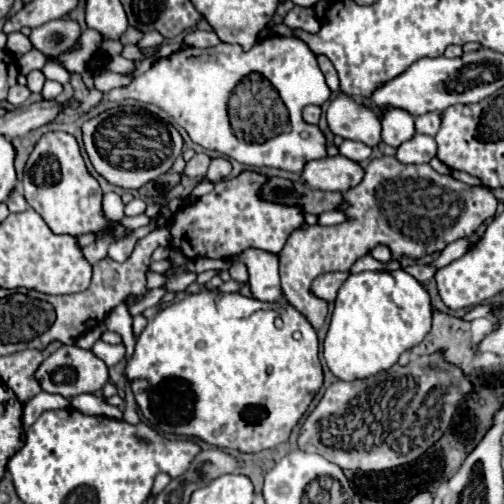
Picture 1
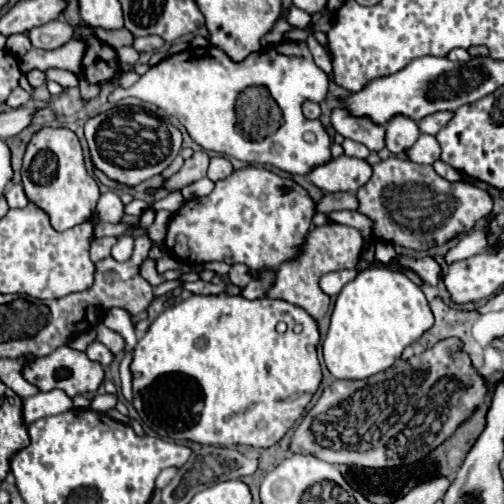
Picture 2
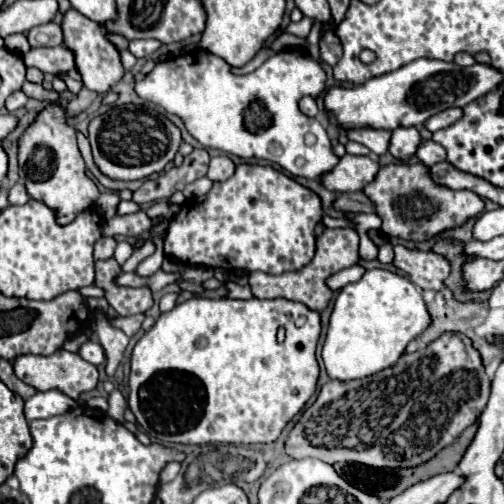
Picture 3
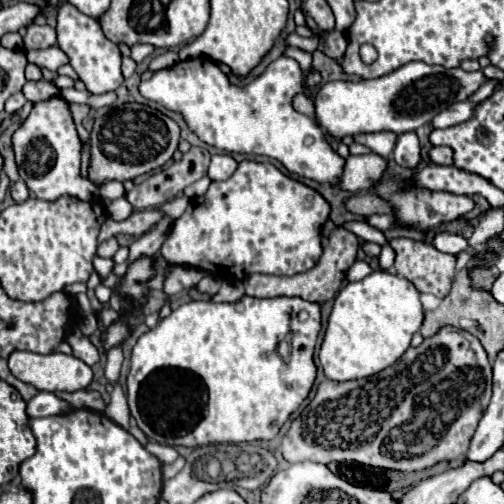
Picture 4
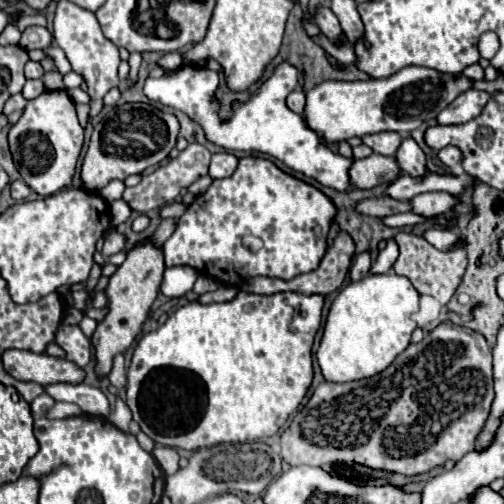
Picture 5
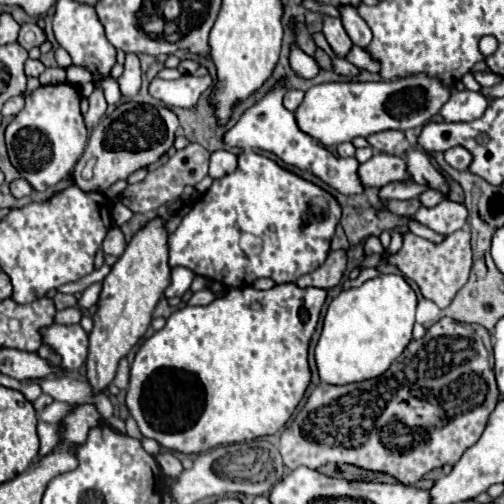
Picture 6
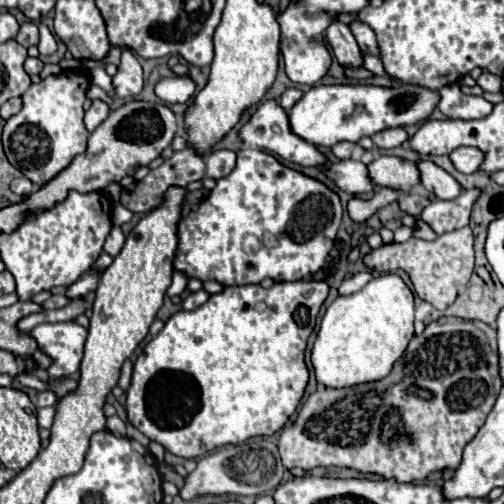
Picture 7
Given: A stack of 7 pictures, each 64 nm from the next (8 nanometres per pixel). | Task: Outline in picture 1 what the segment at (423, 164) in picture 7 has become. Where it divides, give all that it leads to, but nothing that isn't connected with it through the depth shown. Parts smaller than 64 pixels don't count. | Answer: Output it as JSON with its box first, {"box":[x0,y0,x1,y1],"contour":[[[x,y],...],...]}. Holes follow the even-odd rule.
{"box":[380,108,414,148],"contour":[[[386,108],[380,112],[382,122],[382,140],[396,148],[400,140],[408,140],[408,136],[414,136],[414,118],[404,112],[402,108]]]}

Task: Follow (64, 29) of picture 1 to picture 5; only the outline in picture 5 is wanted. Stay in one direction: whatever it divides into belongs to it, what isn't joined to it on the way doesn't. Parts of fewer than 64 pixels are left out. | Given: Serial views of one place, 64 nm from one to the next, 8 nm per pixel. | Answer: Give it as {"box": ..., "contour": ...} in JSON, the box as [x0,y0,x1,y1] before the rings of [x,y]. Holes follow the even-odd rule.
{"box":[20,26,52,50],"contour":[[[28,26],[24,32],[22,32],[22,40],[20,40],[20,46],[24,50],[34,50],[34,48],[48,48],[52,42],[52,34],[42,28],[42,26]]]}

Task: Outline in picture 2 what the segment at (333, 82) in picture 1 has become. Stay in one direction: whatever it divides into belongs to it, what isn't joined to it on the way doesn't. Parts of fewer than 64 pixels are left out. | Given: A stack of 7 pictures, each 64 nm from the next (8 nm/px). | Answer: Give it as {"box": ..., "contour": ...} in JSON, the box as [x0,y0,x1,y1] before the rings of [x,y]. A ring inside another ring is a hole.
{"box":[306,33,333,80],"contour":[[[311,33],[306,39],[306,43],[316,65],[327,74],[329,80],[333,80],[333,67],[329,53],[319,44]]]}

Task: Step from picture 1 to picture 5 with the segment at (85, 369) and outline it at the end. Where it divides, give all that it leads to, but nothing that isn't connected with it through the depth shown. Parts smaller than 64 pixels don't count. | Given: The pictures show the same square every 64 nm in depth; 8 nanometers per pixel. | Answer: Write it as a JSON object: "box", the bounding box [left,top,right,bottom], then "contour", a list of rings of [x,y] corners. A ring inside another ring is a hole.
{"box":[2,350,86,388],"contour":[[[8,350],[4,352],[2,362],[6,372],[16,380],[36,382],[44,388],[58,382],[80,384],[86,378],[86,372],[66,358],[54,358],[28,350]]]}

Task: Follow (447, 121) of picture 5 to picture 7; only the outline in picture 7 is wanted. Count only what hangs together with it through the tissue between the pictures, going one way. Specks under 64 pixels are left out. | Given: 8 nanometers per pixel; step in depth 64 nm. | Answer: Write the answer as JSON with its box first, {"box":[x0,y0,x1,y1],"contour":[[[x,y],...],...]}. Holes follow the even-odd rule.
{"box":[438,84,492,120],"contour":[[[448,84],[448,86],[440,88],[438,92],[440,92],[438,108],[446,118],[476,120],[476,118],[488,116],[488,112],[492,110],[492,104],[486,98],[462,94],[458,84]]]}

